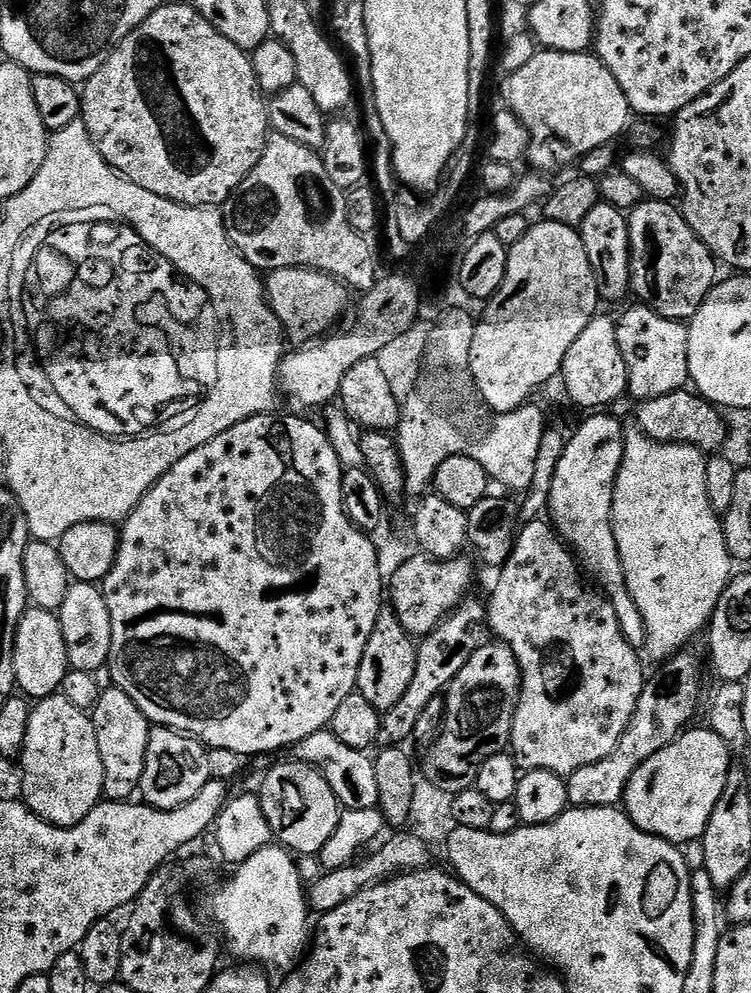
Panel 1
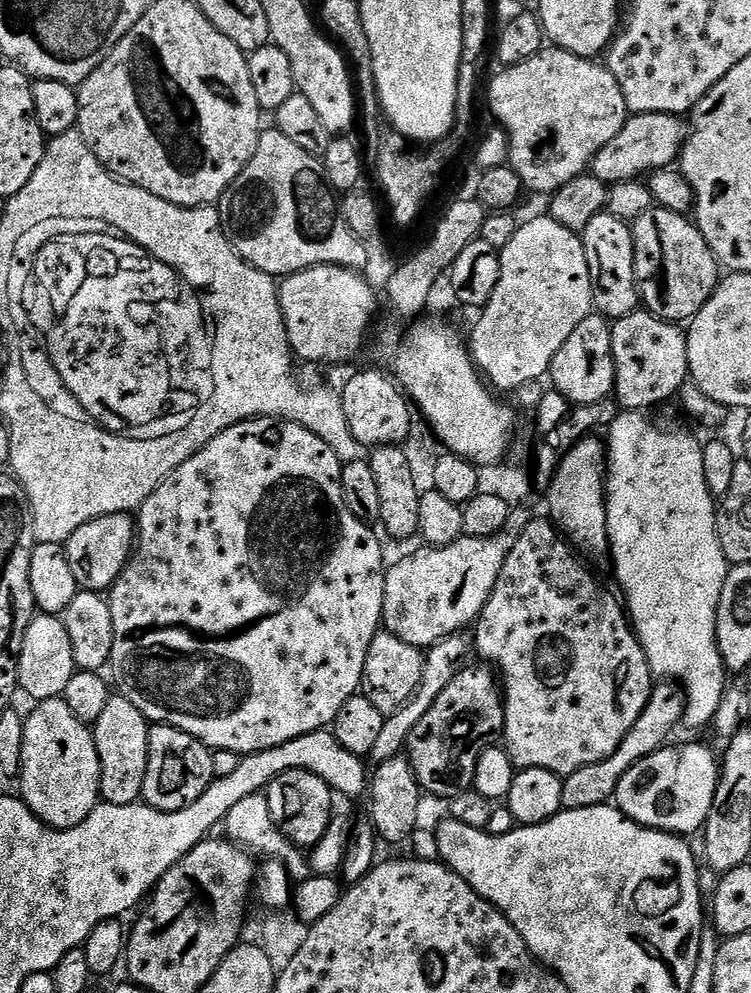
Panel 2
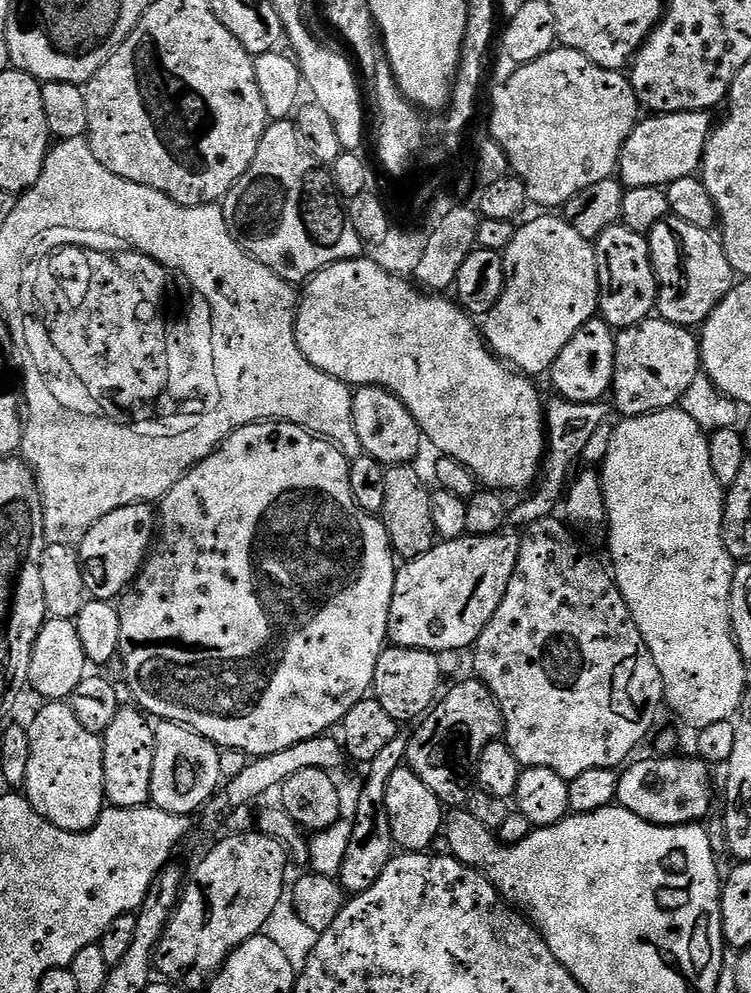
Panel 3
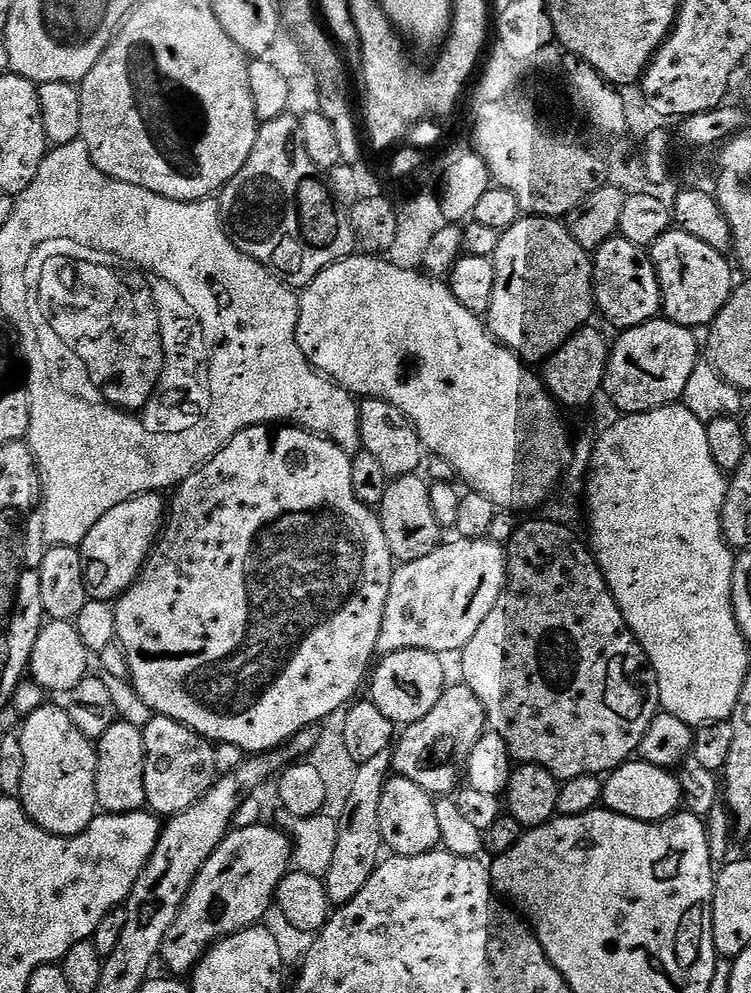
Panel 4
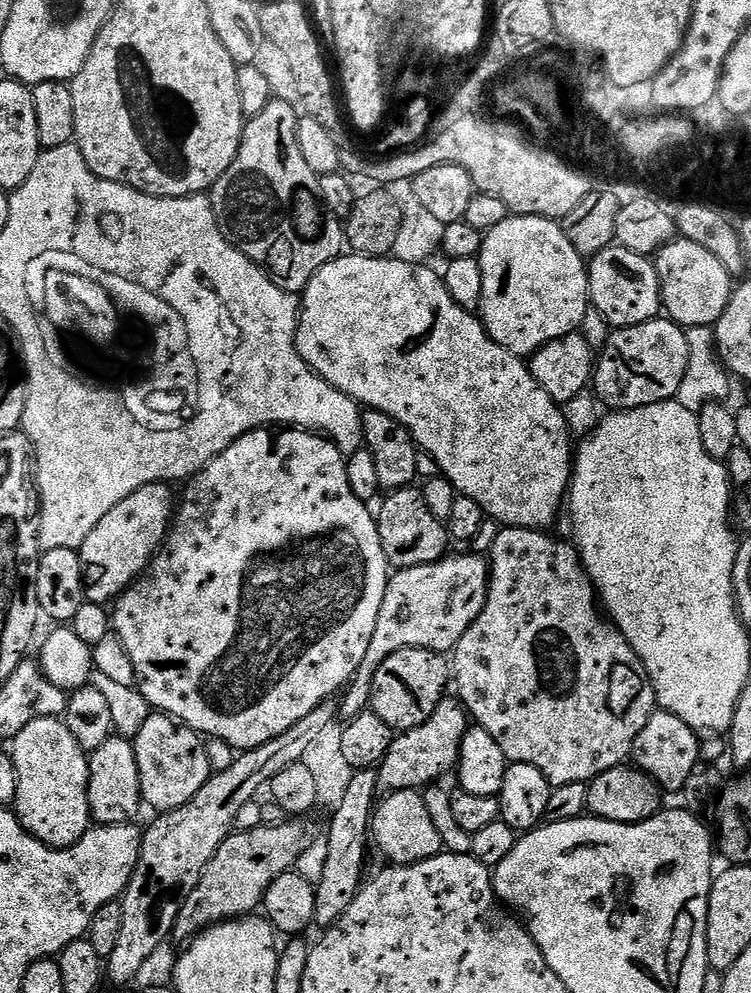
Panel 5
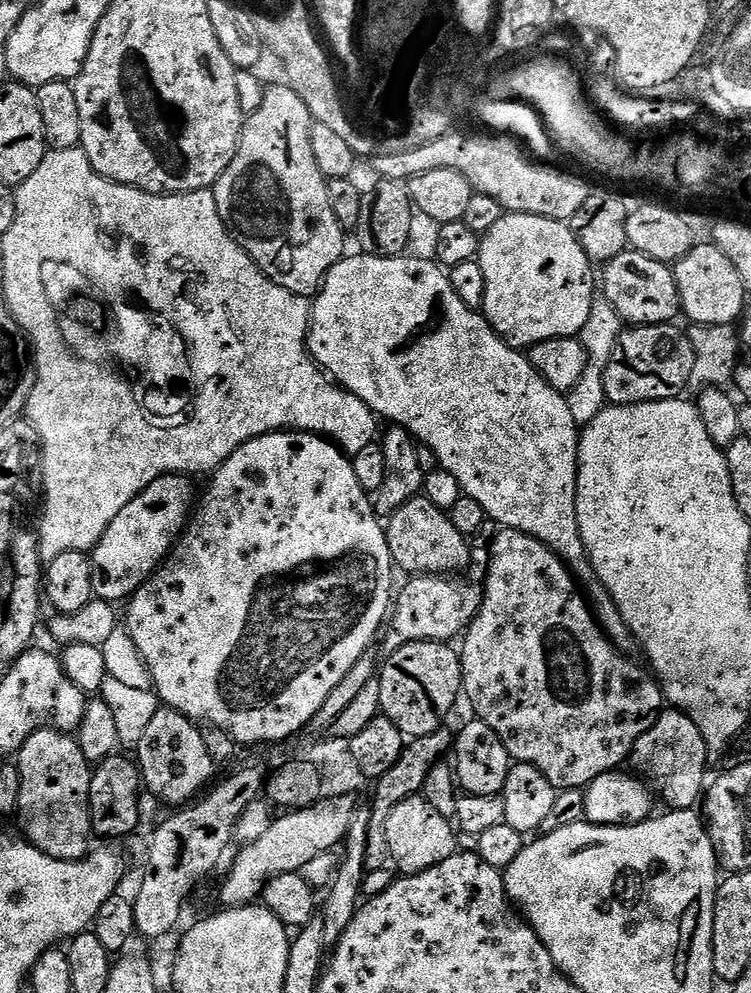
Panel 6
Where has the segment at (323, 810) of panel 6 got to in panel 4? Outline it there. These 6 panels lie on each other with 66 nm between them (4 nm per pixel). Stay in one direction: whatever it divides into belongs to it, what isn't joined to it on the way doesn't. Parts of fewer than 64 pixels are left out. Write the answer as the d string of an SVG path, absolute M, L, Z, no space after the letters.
M261 822L254 826L233 827L225 836L223 842L210 854L210 858L202 866L202 870L194 878L194 882L188 891L188 897L184 899L184 905L180 908L176 921L170 926L166 938L160 947L159 959L169 968L169 973L191 973L200 963L213 944L224 940L227 936L233 936L243 928L250 928L261 923L260 920L271 909L274 897L282 878L290 871L290 861L293 859L293 845L290 843L289 833L281 831L279 827L268 822Z

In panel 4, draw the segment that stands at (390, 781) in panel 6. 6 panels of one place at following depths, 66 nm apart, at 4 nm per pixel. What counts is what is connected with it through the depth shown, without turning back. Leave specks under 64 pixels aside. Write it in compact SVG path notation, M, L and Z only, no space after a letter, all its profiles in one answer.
M457 682L453 688L452 685L445 687L442 698L438 698L438 706L434 706L434 710L430 710L430 714L426 714L426 718L407 725L399 733L398 739L391 749L392 772L414 782L414 786L422 786L422 790L429 792L433 798L451 797L456 783L459 780L461 783L465 779L470 750L474 750L474 746L478 746L478 738L484 736L487 728L488 719L484 713L484 707L482 702L478 702L474 690L470 690L463 682Z

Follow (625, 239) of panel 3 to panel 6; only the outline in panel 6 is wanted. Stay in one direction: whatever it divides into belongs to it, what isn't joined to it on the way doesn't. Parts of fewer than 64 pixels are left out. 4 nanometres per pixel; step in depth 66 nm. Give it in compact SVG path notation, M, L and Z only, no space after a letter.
M626 250L618 258L603 265L603 299L614 306L621 321L632 326L641 324L670 324L681 315L680 295L676 285L676 273L667 263L656 261L645 253Z

